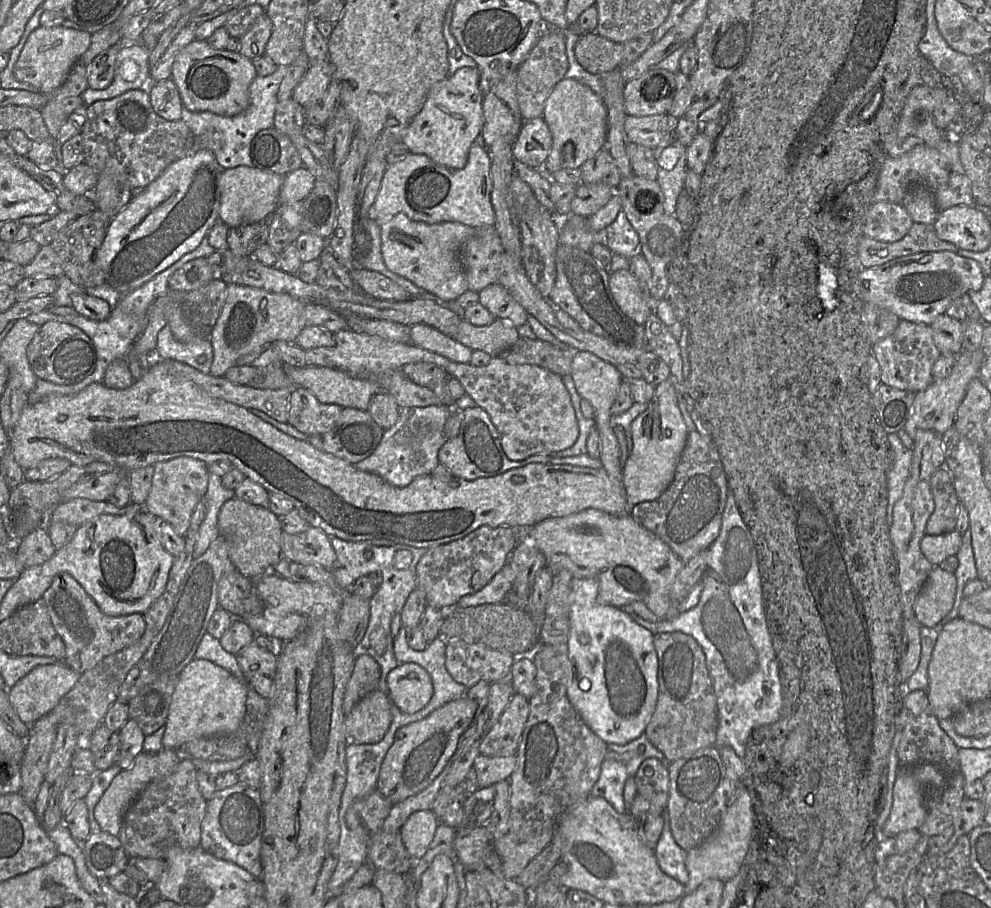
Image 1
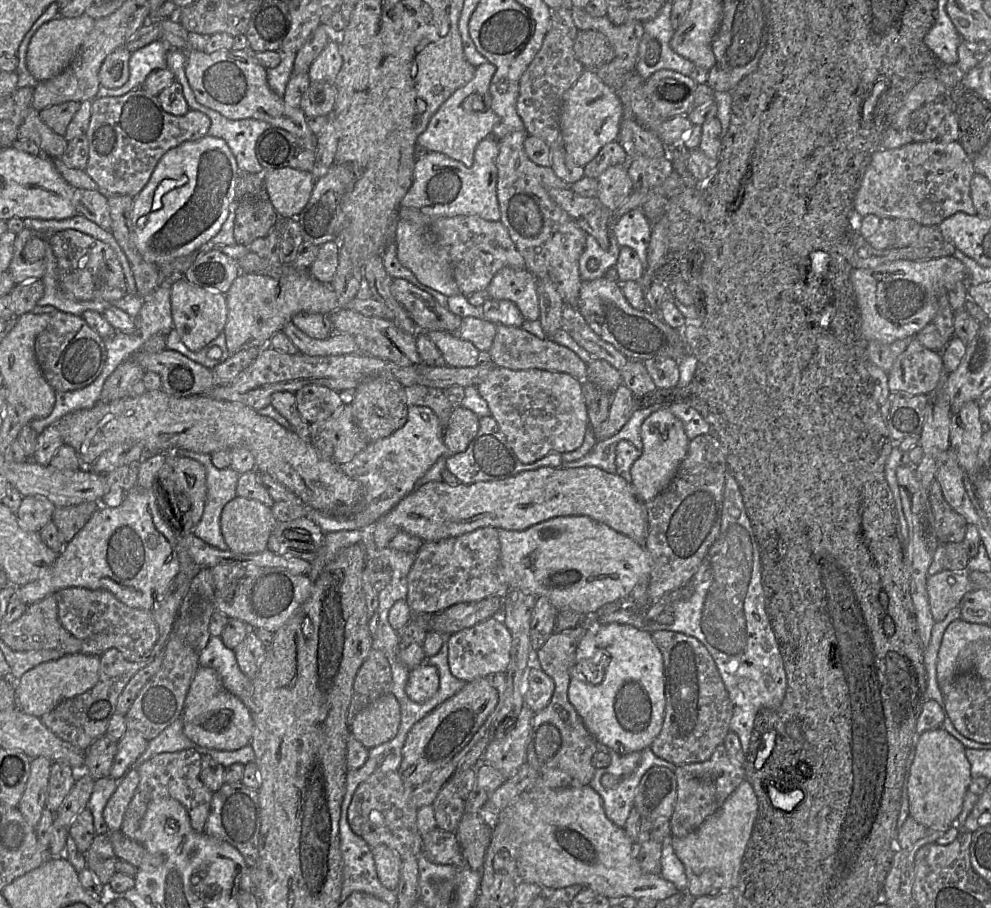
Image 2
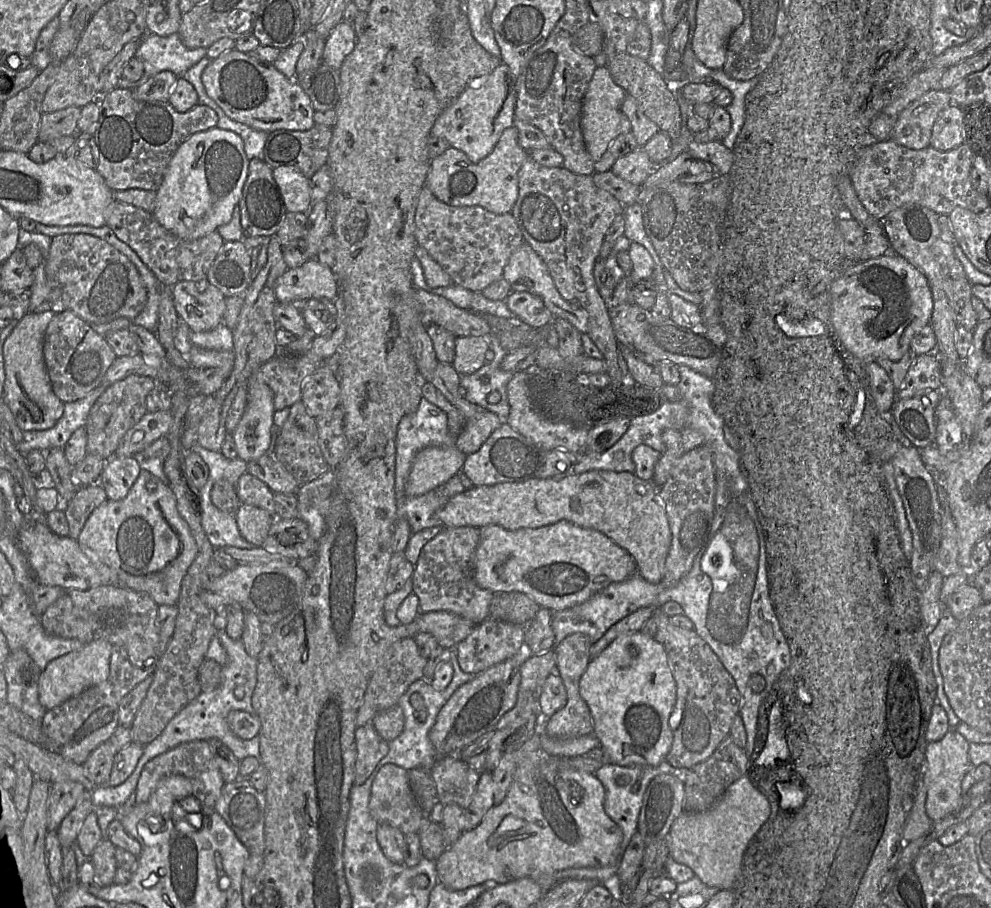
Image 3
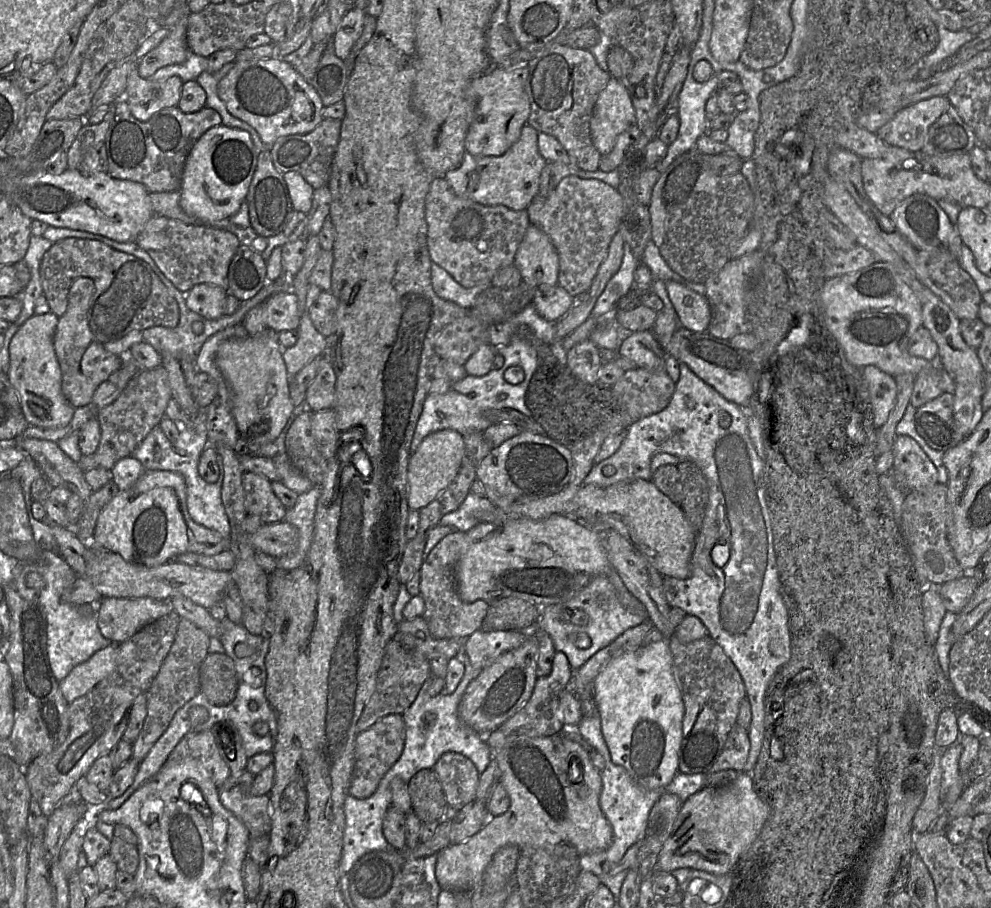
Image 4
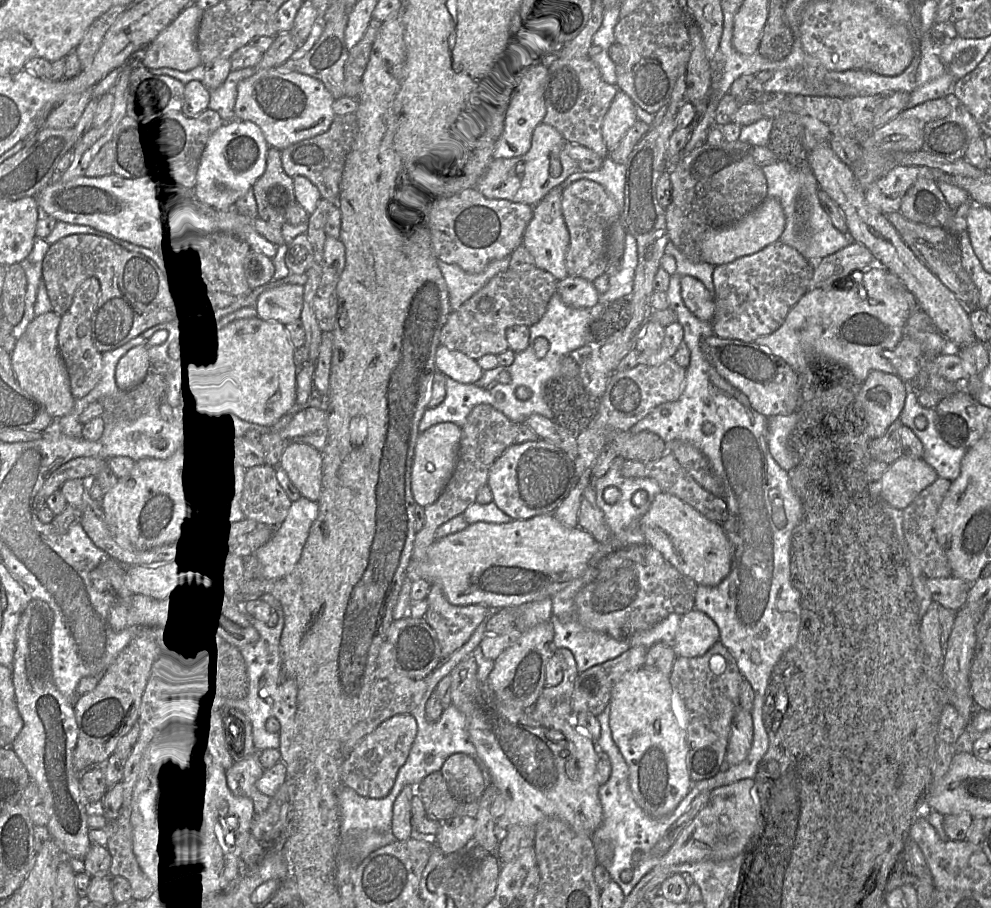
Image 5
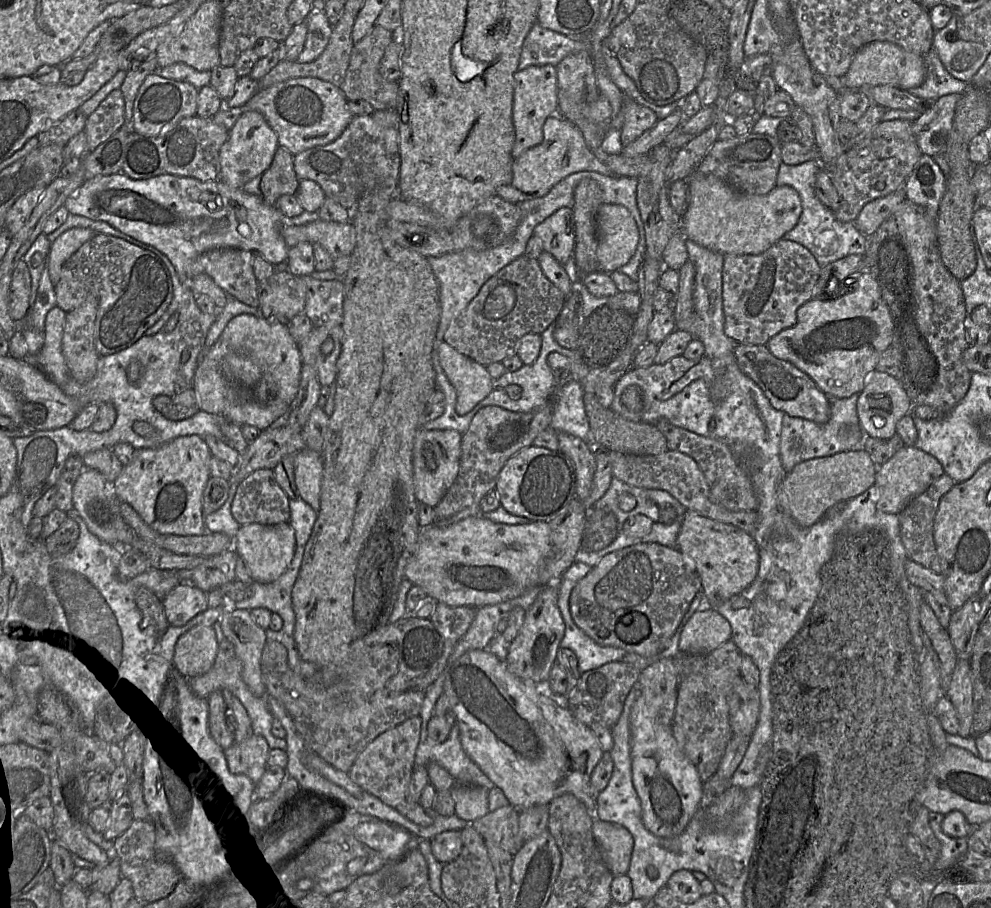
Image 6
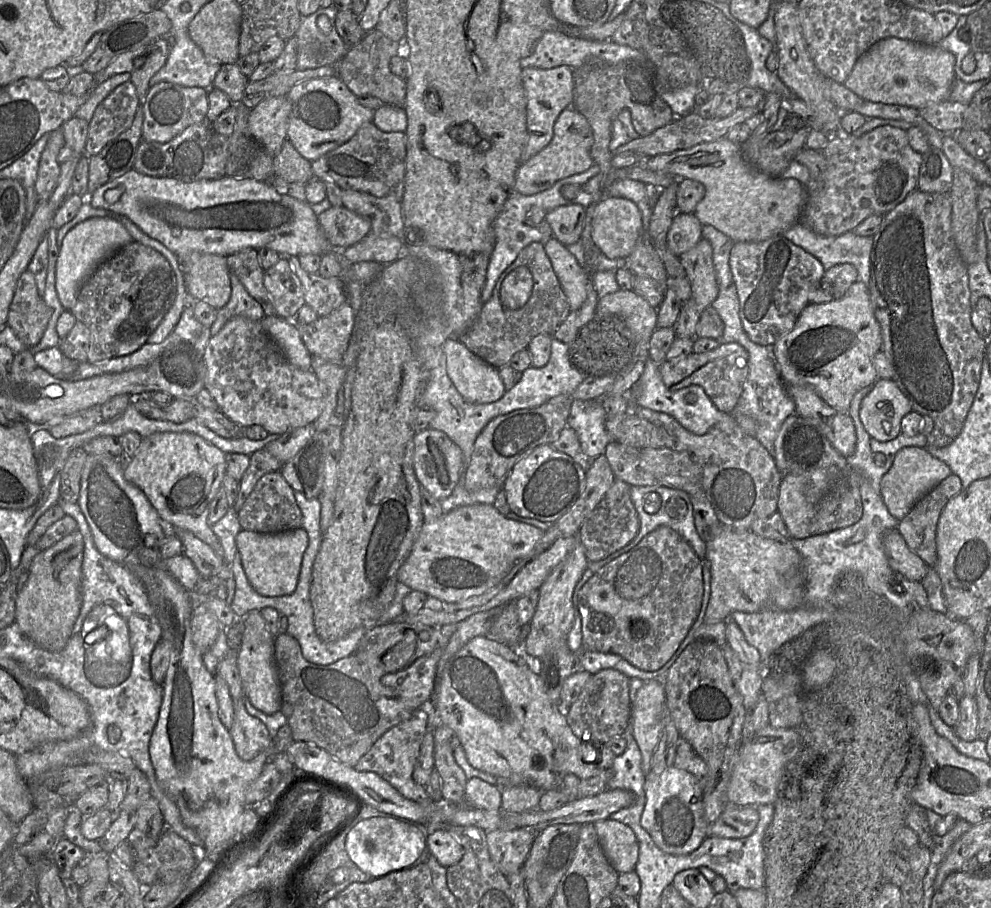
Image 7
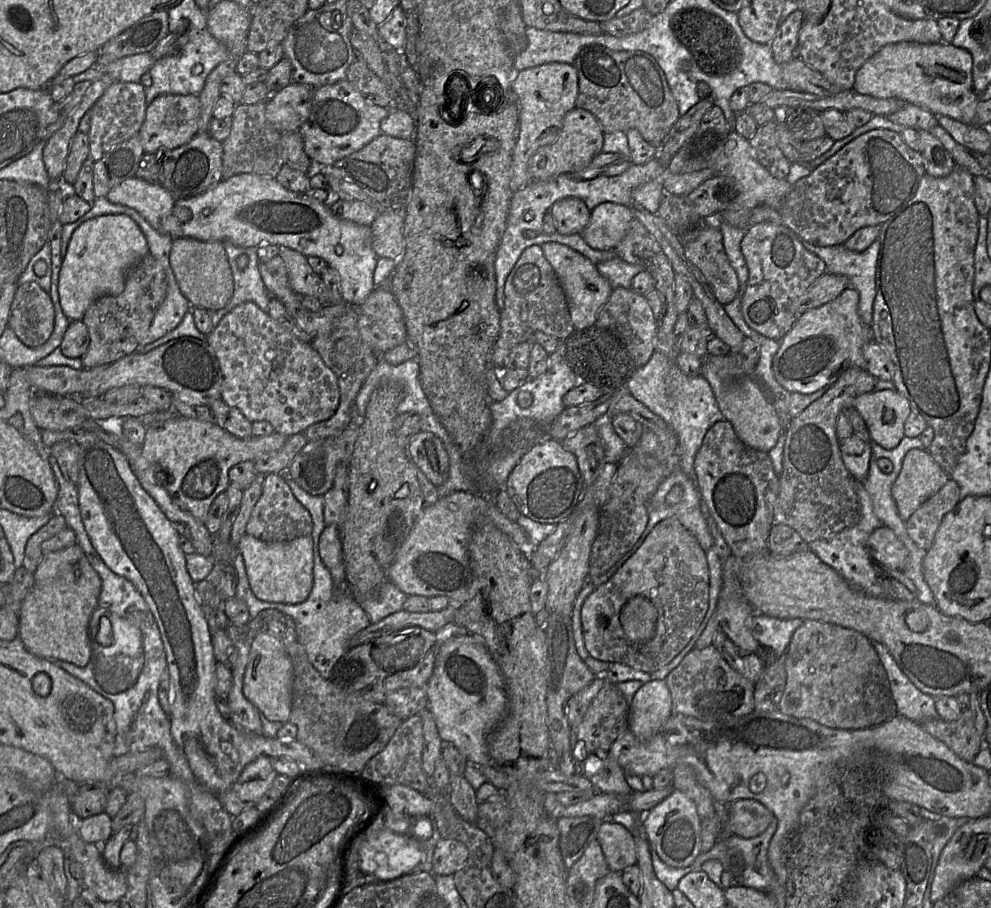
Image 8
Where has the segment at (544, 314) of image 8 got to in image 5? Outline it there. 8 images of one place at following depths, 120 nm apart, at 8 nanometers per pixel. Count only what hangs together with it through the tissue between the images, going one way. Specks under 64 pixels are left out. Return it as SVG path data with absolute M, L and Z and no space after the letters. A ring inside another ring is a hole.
M534 267L528 271L507 269L490 279L458 310L451 312L440 334L440 345L458 351L475 361L486 355L499 356L508 350L506 331L514 326L538 323L548 304L557 294L558 280L544 270Z

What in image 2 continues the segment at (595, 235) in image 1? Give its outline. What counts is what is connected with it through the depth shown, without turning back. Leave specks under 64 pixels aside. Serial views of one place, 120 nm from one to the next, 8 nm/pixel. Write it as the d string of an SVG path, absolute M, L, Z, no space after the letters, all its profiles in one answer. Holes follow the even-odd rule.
M609 230L609 241L609 248L604 249L592 235L588 234L585 249L579 259L579 270L583 281L604 277L607 270L616 265L619 245L611 230Z

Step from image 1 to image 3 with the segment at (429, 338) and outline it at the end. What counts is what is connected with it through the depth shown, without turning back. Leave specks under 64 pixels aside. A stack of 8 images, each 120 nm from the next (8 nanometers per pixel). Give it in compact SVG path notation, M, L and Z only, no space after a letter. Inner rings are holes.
M457 337L455 340L455 357L453 368L460 375L470 375L485 364L485 354L490 349L487 338Z

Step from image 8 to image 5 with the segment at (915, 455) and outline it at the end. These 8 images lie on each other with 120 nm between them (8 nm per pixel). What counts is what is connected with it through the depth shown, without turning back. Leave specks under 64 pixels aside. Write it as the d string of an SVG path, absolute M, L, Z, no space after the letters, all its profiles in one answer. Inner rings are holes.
M901 456L880 479L880 501L903 510L937 478L936 471L923 458Z

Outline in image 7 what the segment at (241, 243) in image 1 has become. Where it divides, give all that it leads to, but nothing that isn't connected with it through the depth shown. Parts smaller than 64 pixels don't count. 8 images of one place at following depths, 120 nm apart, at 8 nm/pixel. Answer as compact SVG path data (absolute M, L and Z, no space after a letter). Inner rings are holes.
M286 139L273 160L273 178L282 178L289 183L306 184L314 178L311 162L303 158Z

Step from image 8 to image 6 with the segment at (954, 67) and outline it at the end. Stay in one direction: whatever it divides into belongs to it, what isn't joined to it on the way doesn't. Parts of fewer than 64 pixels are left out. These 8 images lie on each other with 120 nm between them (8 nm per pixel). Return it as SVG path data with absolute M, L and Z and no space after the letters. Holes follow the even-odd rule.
M874 41L857 51L848 72L843 76L843 83L848 90L875 85L890 85L909 91L920 86L926 78L923 56L908 52L900 46L886 41Z

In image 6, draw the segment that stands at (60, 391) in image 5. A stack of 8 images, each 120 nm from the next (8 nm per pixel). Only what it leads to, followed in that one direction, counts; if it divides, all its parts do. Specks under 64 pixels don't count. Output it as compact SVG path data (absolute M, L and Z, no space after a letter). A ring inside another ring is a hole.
M58 306L48 312L43 330L44 344L37 355L27 358L61 388L72 378L62 352L65 318L66 312Z

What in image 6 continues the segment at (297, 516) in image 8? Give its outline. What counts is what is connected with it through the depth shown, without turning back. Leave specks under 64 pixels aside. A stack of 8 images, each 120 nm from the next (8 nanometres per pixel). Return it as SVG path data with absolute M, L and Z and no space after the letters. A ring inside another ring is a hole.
M257 469L239 483L231 513L240 525L289 522L289 498L276 482L272 469Z

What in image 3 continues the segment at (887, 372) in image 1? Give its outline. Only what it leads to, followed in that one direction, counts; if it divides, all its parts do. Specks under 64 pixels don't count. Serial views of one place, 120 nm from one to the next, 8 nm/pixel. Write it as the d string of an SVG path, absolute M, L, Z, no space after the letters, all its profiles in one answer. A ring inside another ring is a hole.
M934 353L918 355L896 391L897 399L909 399L923 392L942 389L942 370Z

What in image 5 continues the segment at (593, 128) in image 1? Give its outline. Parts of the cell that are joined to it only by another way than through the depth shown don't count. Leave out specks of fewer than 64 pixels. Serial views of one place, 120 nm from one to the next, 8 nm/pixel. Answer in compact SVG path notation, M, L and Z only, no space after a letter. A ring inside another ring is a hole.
M618 91L604 116L601 133L607 149L613 151L624 134L637 120L634 102Z

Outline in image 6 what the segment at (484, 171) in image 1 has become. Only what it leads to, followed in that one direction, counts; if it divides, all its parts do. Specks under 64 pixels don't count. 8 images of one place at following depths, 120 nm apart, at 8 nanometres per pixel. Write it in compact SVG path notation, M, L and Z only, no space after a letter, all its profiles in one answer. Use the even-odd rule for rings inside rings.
M559 114L551 115L543 124L542 142L514 159L512 181L500 186L496 195L511 203L519 203L539 198L547 194L557 183L570 174L581 171L593 171L618 177L610 168L586 146L583 134L576 125Z

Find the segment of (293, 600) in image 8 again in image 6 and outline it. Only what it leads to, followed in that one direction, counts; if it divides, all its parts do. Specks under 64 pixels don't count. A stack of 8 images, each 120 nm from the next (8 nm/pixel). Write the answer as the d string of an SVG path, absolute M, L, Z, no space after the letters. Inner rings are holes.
M258 523L240 525L233 549L244 561L249 575L261 583L279 578L289 566L295 552L295 531L289 523L263 525Z

